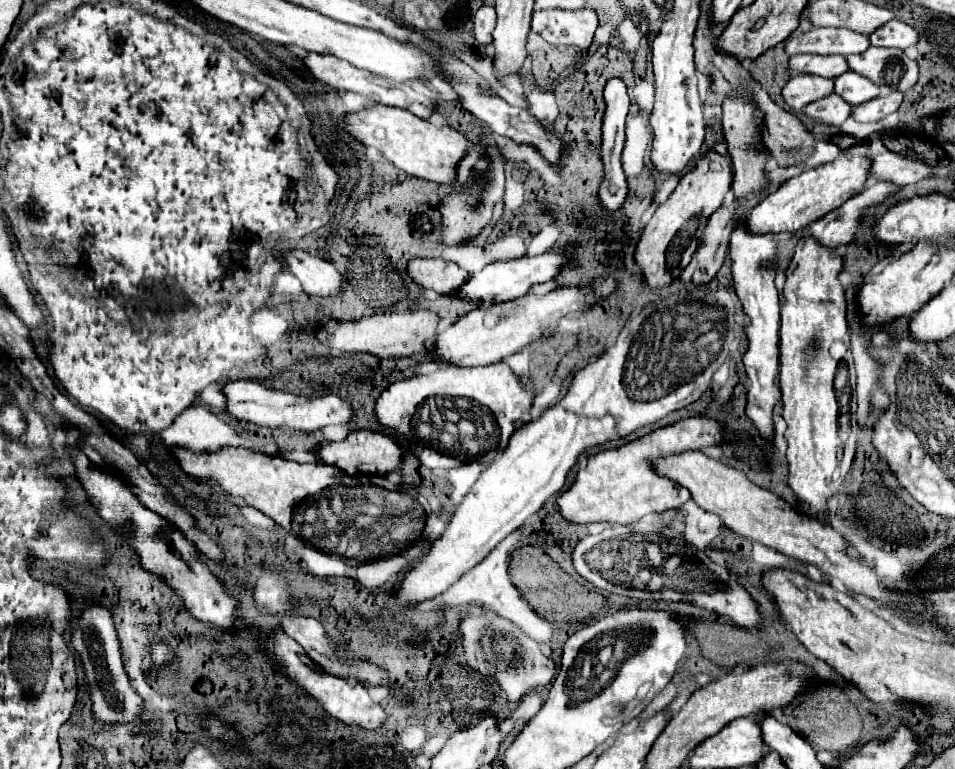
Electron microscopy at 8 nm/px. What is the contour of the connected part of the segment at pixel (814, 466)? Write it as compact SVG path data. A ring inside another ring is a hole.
M801 237L791 265L787 267L787 281L783 287L785 303L781 307L781 395L783 419L787 421L785 439L789 443L789 487L797 495L797 507L803 503L811 507L809 515L829 511L827 499L837 491L833 485L833 471L837 467L837 435L839 403L833 379L841 367L855 369L851 345L847 303L839 273L843 271L843 255L835 247L823 247L815 237Z

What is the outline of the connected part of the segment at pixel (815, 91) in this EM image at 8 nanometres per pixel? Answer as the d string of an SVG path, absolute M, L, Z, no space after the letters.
M801 73L789 79L789 83L783 89L783 99L791 109L801 109L831 93L833 93L833 79Z

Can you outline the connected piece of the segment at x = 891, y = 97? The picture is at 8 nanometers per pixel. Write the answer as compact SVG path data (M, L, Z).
M891 91L889 95L881 95L881 97L875 97L871 101L865 101L861 105L853 107L853 117L861 123L879 121L879 119L887 117L889 113L895 113L899 109L901 101L903 101L903 93Z

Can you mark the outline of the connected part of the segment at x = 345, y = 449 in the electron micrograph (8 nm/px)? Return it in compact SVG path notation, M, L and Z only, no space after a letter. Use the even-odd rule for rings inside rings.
M353 431L345 441L341 443L333 443L333 441L323 441L321 449L317 451L317 455L329 463L335 465L339 469L343 469L349 475L359 475L359 473L367 473L367 475L385 475L391 473L393 469L397 469L405 457L405 449L391 437L383 435L383 433L373 433L373 431Z

